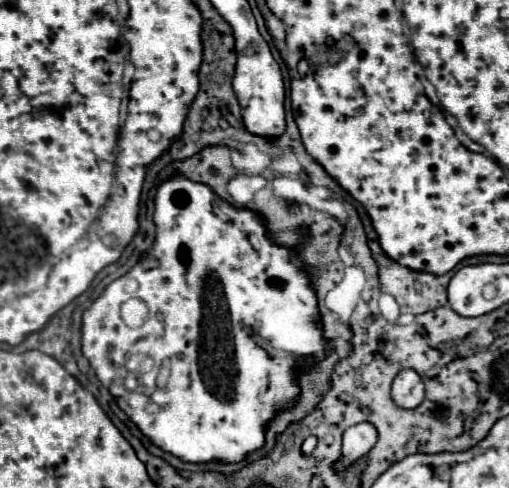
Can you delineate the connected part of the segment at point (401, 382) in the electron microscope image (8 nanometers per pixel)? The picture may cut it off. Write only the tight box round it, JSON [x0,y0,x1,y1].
[391,369,425,409]

